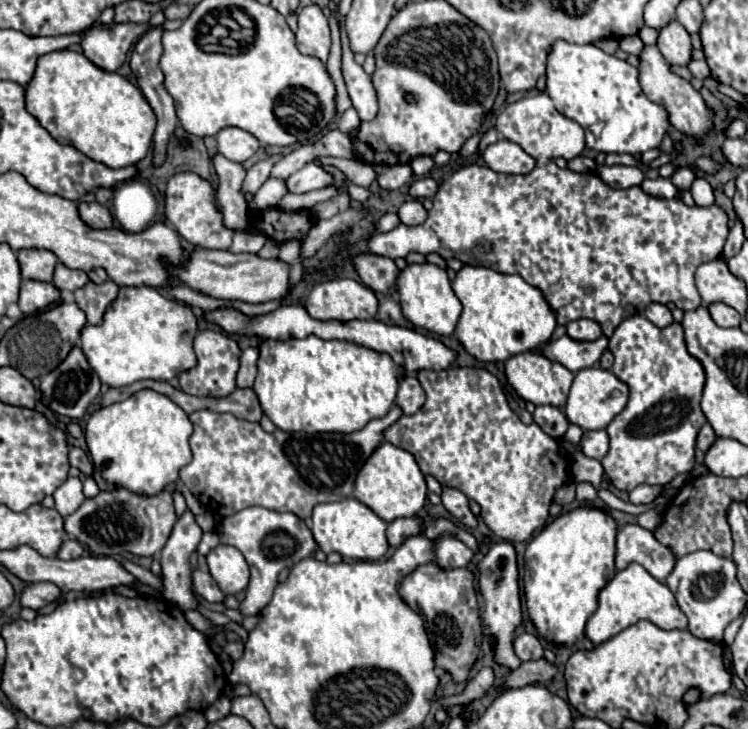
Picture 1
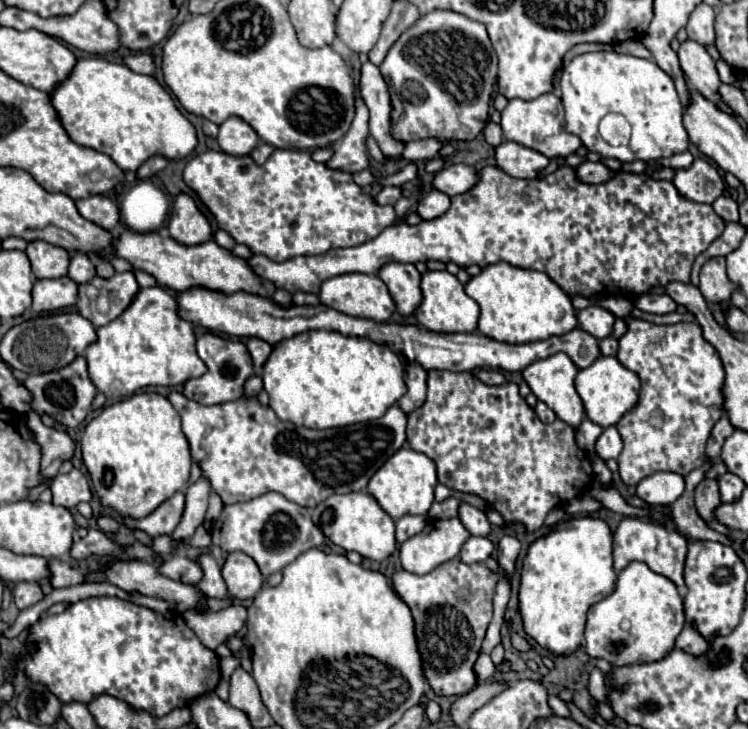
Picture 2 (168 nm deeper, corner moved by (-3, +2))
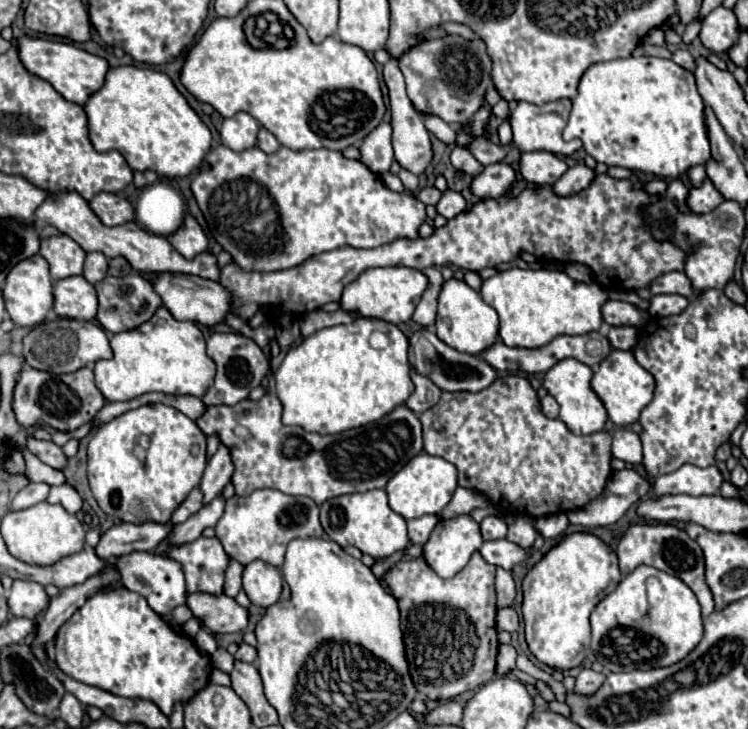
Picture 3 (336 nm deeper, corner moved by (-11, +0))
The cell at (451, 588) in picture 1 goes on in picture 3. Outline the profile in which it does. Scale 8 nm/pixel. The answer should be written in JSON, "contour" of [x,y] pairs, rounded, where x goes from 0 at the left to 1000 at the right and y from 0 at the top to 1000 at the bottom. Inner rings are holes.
{"contour":[[[635,756],[630,770],[603,794],[590,794],[566,764],[533,770],[515,789],[512,797],[520,802],[523,816],[533,827],[536,863],[541,882],[541,901],[552,940],[571,959],[592,962],[606,959],[622,948],[632,948],[662,929],[662,898],[664,898],[664,866],[662,866],[662,775],[646,770],[643,759]]]}

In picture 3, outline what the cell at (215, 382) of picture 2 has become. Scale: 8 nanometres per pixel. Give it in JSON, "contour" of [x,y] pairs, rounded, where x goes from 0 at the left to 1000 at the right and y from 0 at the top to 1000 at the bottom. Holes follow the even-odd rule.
{"contour":[[[285,457],[277,465],[277,487],[290,501],[290,517],[279,536],[271,542],[274,556],[317,556],[320,550],[330,547],[336,534],[349,528],[360,506],[360,498],[346,473],[338,465],[320,457]]]}

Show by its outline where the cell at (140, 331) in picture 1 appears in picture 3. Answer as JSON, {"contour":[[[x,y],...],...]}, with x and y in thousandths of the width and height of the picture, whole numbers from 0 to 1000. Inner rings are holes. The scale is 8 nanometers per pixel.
{"contour":[[[213,421],[210,429],[191,443],[186,451],[164,454],[148,460],[151,492],[127,498],[127,525],[143,550],[175,550],[191,539],[223,539],[223,542],[258,542],[271,545],[271,539],[287,523],[287,498],[274,484],[274,462],[266,449],[255,440],[234,440],[221,421]]]}

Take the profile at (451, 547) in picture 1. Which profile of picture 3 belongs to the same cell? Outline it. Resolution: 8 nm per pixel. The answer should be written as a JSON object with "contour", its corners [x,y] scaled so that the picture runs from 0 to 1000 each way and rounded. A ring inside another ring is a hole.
{"contour":[[[662,739],[662,742],[646,745],[643,761],[648,764],[651,772],[683,783],[689,775],[702,772],[713,761],[713,750],[699,753],[699,750],[678,742],[678,739]]]}

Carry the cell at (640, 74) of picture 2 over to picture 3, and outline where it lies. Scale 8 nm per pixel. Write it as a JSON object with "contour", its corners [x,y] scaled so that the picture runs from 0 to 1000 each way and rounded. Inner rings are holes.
{"contour":[[[841,78],[790,89],[777,106],[774,128],[766,136],[766,152],[753,180],[755,193],[763,193],[766,188],[774,188],[779,193],[779,204],[801,224],[860,235],[886,246],[916,240],[921,229],[943,226],[951,218],[943,139],[932,125],[926,100],[897,81],[881,78]]]}

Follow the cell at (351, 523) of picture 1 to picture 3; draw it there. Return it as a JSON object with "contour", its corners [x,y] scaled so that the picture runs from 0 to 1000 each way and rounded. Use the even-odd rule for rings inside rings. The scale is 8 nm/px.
{"contour":[[[496,671],[491,676],[453,679],[429,693],[429,720],[440,739],[459,750],[480,750],[496,764],[520,764],[547,748],[541,712],[520,695],[515,671]]]}

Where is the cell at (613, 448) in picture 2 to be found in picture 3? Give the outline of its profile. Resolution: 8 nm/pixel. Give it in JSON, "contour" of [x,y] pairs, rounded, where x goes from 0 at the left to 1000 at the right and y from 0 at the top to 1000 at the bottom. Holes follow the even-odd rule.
{"contour":[[[830,586],[820,594],[820,627],[833,630],[836,635],[846,635],[854,638],[860,632],[860,613],[857,613],[857,599],[854,594]]]}

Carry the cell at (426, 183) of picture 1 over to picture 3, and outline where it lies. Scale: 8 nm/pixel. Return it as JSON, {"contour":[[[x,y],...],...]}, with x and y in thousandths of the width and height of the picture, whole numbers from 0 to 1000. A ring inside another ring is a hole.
{"contour":[[[656,224],[648,235],[632,243],[630,262],[643,273],[667,273],[672,270],[689,251],[689,232],[678,224]]]}

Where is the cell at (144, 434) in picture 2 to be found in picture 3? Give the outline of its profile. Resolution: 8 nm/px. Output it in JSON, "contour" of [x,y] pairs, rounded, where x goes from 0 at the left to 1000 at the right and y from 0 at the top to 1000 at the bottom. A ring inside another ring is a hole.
{"contour":[[[191,556],[186,561],[175,561],[151,578],[135,583],[124,591],[119,613],[116,613],[116,657],[119,668],[124,674],[124,682],[130,684],[132,695],[162,715],[170,717],[197,717],[197,715],[213,715],[223,717],[231,706],[231,701],[250,684],[253,674],[266,665],[269,652],[277,638],[277,599],[263,586],[261,578],[253,572],[245,572],[231,558],[223,556]]]}

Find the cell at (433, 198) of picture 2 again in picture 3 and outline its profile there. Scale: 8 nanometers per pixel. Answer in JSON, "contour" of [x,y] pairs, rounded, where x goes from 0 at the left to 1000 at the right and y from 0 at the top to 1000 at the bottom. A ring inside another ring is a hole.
{"contour":[[[595,262],[595,267],[584,278],[584,292],[598,300],[606,300],[608,295],[614,295],[619,289],[622,289],[622,273],[611,262]]]}

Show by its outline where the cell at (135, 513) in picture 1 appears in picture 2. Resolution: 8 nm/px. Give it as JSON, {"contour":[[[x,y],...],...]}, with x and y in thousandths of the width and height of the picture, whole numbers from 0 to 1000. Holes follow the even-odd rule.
{"contour":[[[234,676],[229,684],[218,687],[202,706],[197,706],[191,712],[164,709],[164,717],[175,728],[189,726],[197,734],[229,734],[245,706],[245,695],[247,695],[247,679]]]}

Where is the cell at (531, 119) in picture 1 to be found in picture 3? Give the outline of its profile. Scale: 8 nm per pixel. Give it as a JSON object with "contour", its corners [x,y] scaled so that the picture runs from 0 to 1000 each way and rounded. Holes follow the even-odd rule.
{"contour":[[[761,136],[737,139],[729,144],[713,144],[713,141],[697,139],[680,160],[680,169],[686,174],[683,202],[694,202],[699,207],[734,207],[742,213],[766,213],[777,202],[777,193],[774,191],[753,193],[753,188],[750,188],[750,180],[758,171],[761,155],[763,155],[763,139]]]}

